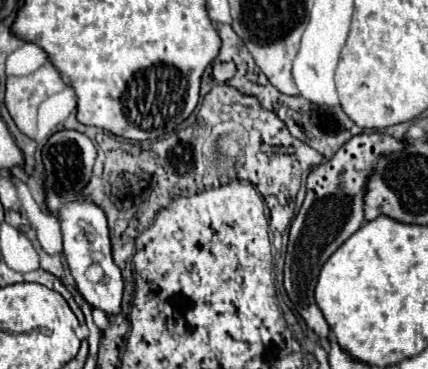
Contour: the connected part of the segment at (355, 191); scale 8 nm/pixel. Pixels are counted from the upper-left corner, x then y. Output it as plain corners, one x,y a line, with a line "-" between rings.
360,133
350,141
346,141
330,161
314,167
312,173
308,175
306,199
290,225
290,241
284,261
284,289
294,309
306,321
308,329
316,337
320,337
322,347
326,351
330,347
330,327
314,301
316,275
320,273
320,267
328,261
328,255
332,255
332,251
336,251
336,247
340,247
340,243
344,243
348,235
356,233
362,227
364,185
374,169
376,159
380,155
388,155
400,149
402,149
402,141
386,133

